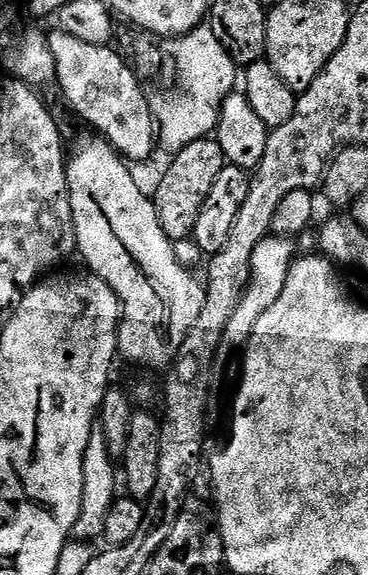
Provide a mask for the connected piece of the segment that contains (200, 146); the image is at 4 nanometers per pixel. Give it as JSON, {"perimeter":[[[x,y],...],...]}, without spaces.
{"perimeter":[[[215,137],[193,141],[187,148],[181,149],[171,161],[171,168],[164,173],[159,188],[153,191],[153,202],[157,217],[161,221],[161,229],[165,229],[171,240],[176,241],[194,236],[201,205],[205,205],[205,197],[209,197],[209,189],[213,189],[213,181],[217,181],[217,173],[221,173],[221,169],[228,166],[228,161],[218,138]]]}

